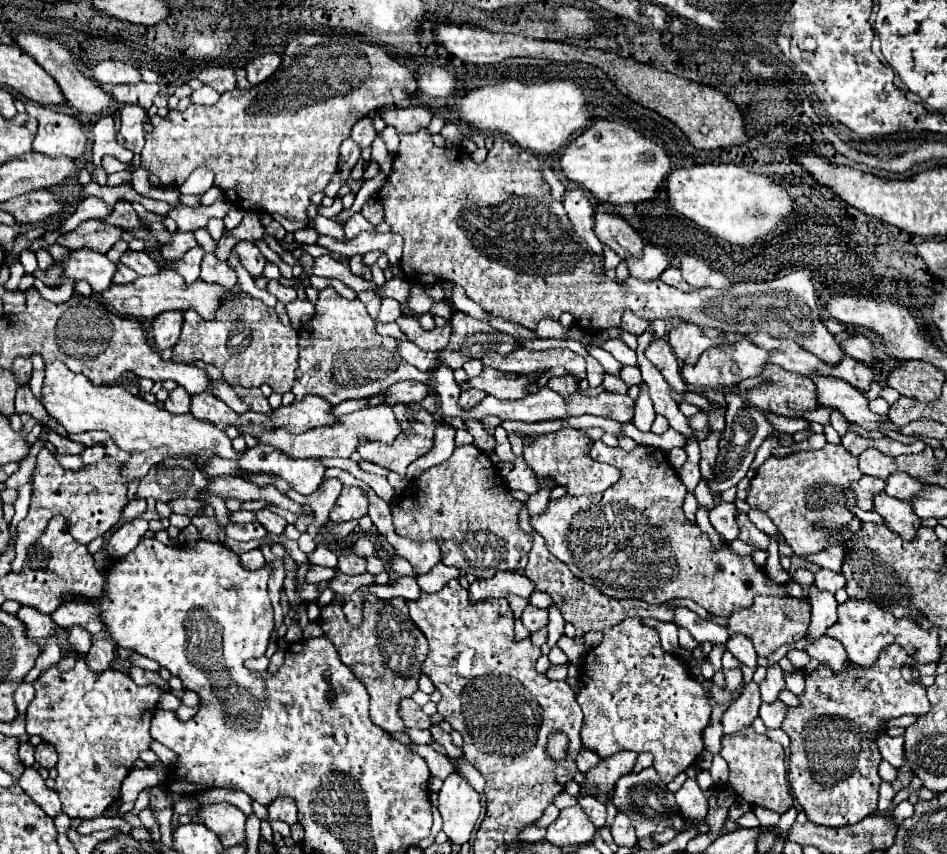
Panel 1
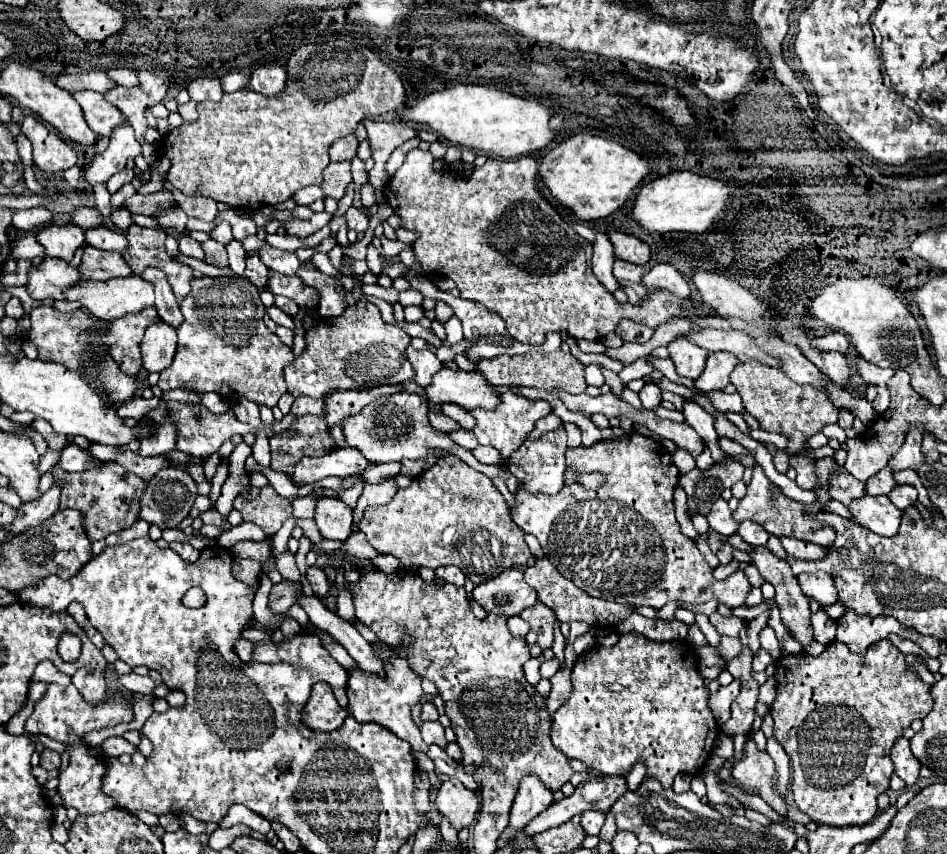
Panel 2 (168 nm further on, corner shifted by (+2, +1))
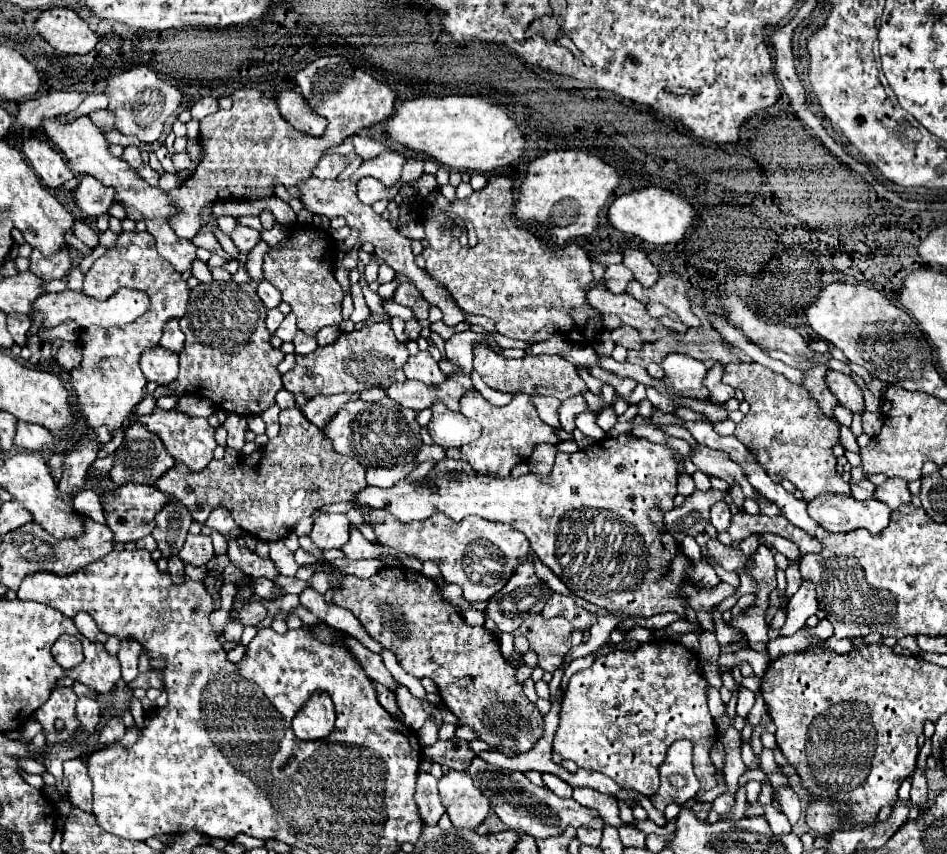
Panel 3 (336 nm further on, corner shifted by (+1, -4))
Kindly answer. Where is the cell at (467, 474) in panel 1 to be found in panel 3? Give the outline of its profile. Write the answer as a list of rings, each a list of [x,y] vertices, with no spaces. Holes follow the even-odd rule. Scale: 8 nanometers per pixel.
[[[371,511],[373,519],[383,519],[383,523],[375,523],[377,539],[395,549],[403,551],[421,561],[431,559],[441,569],[447,583],[455,583],[461,587],[465,601],[489,601],[495,593],[499,593],[517,565],[529,559],[529,541],[519,531],[505,527],[497,521],[487,521],[481,517],[467,517],[461,523],[453,523],[443,513],[437,513],[425,521],[399,523],[393,515],[385,515],[385,511]]]

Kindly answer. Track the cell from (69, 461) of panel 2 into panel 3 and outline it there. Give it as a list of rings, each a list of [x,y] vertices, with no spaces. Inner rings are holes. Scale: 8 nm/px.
[[[53,453],[53,455],[47,459],[47,463],[49,463],[49,473],[53,475],[55,481],[61,479],[61,461],[63,461],[61,453]]]

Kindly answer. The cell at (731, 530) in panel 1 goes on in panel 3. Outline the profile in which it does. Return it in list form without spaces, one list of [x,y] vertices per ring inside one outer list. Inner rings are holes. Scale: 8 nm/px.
[[[719,501],[717,505],[711,507],[711,523],[717,531],[725,531],[725,527],[729,527],[729,521],[731,521],[731,511],[725,501]]]

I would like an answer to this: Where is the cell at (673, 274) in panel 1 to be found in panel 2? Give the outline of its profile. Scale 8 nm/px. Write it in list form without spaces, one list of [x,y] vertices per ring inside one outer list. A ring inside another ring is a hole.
[[[656,264],[648,274],[644,274],[644,286],[648,290],[654,288],[666,288],[672,294],[680,296],[680,298],[688,298],[690,296],[690,286],[684,280],[684,276],[670,264]]]

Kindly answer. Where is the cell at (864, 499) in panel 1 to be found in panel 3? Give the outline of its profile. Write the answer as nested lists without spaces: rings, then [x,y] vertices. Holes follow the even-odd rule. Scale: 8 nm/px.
[[[757,363],[727,365],[723,381],[735,389],[741,389],[745,401],[751,405],[733,435],[747,447],[749,453],[753,453],[757,461],[761,461],[765,473],[775,483],[789,479],[803,493],[805,501],[811,501],[821,493],[851,493],[849,483],[837,475],[835,465],[831,467],[831,449],[839,443],[839,427],[833,419],[823,415],[805,387],[799,387],[785,375]]]

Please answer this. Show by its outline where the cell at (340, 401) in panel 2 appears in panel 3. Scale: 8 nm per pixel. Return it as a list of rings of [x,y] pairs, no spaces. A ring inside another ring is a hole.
[[[359,393],[351,395],[317,395],[307,401],[305,407],[301,407],[301,413],[319,429],[327,427],[327,421],[331,415],[335,415],[347,401],[359,399]]]

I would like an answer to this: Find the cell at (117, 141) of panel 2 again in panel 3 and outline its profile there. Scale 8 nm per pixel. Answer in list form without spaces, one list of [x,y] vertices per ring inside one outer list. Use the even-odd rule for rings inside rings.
[[[81,177],[81,183],[73,191],[75,205],[87,215],[87,217],[101,217],[107,213],[107,209],[113,203],[113,189],[105,187],[93,177]]]

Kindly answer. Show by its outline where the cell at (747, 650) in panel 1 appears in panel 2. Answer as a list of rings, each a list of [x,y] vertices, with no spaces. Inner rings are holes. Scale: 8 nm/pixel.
[[[714,612],[710,616],[710,624],[722,634],[722,636],[740,636],[740,630],[744,628],[744,620],[736,616],[720,616]]]

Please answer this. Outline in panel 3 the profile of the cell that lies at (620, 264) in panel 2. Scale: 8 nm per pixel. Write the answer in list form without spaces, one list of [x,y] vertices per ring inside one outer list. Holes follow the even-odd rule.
[[[609,265],[605,271],[605,277],[603,277],[603,283],[605,283],[607,291],[613,291],[617,295],[617,293],[625,291],[625,287],[631,279],[633,279],[633,273],[625,265]]]

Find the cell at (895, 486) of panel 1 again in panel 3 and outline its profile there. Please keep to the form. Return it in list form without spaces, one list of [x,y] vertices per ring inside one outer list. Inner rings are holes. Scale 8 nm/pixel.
[[[863,479],[863,481],[859,481],[859,483],[849,483],[849,485],[851,485],[851,495],[853,495],[853,499],[857,499],[857,501],[863,501],[863,499],[873,497],[875,485],[873,485],[871,481]]]

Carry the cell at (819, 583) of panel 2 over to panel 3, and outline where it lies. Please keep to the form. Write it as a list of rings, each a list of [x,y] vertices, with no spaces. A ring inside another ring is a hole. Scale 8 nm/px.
[[[803,583],[801,589],[789,599],[789,605],[787,605],[787,621],[785,621],[783,629],[779,631],[779,635],[781,637],[793,635],[801,627],[805,627],[805,621],[811,615],[815,615],[817,609],[819,609],[819,605],[817,605],[813,583]]]

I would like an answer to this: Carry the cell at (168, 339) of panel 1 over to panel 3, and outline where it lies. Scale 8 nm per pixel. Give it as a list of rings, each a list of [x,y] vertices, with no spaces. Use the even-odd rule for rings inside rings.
[[[155,347],[143,353],[141,357],[141,369],[147,381],[153,381],[157,385],[169,385],[171,381],[177,379],[177,369],[179,369],[179,359],[175,353]]]

